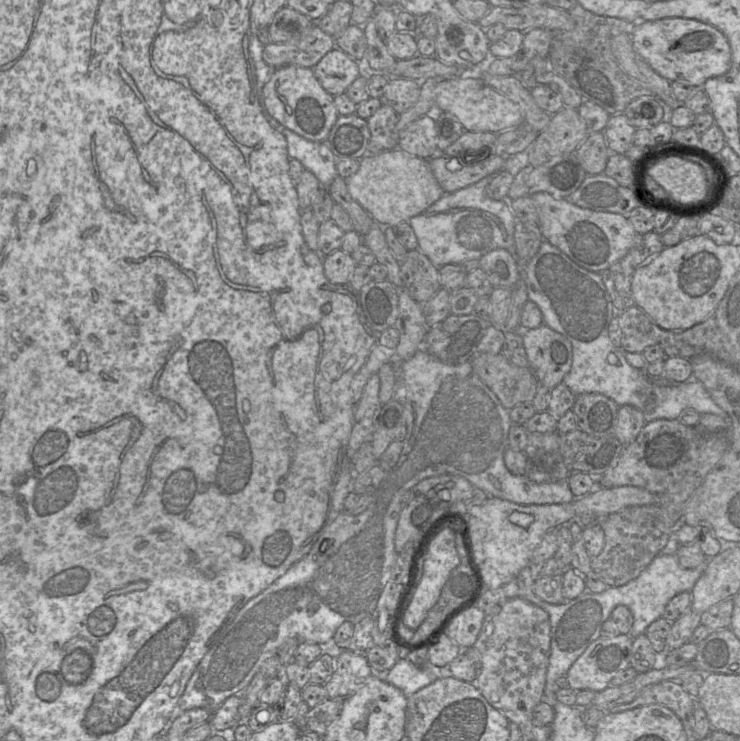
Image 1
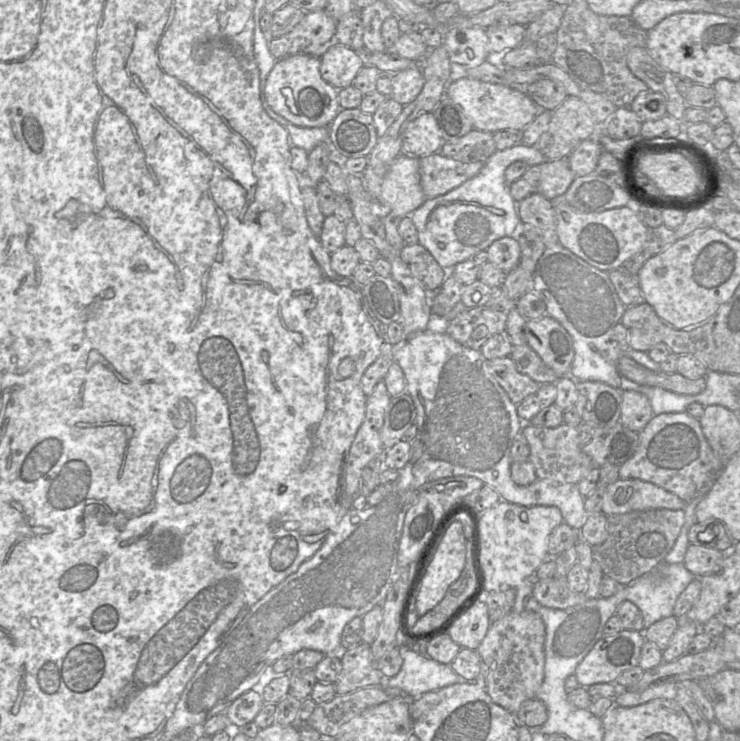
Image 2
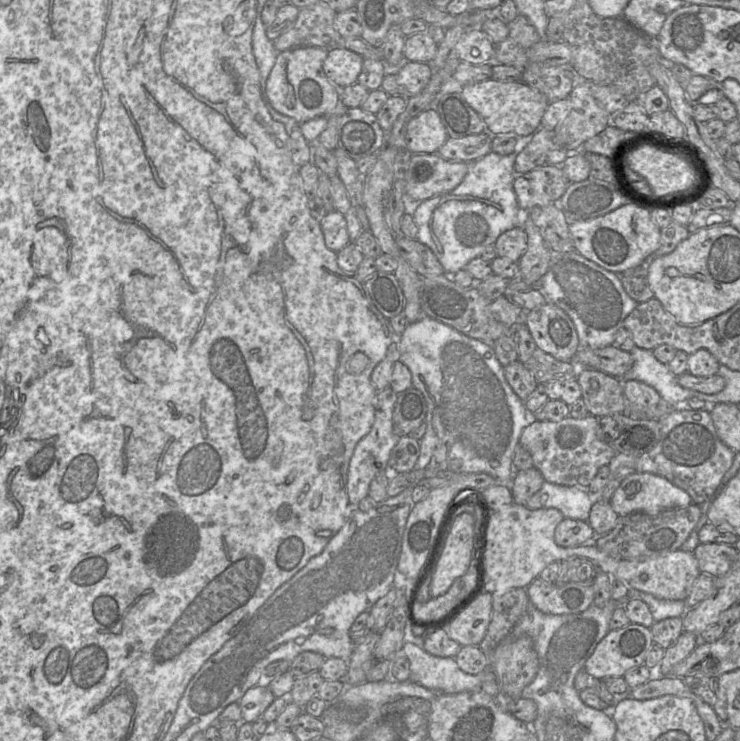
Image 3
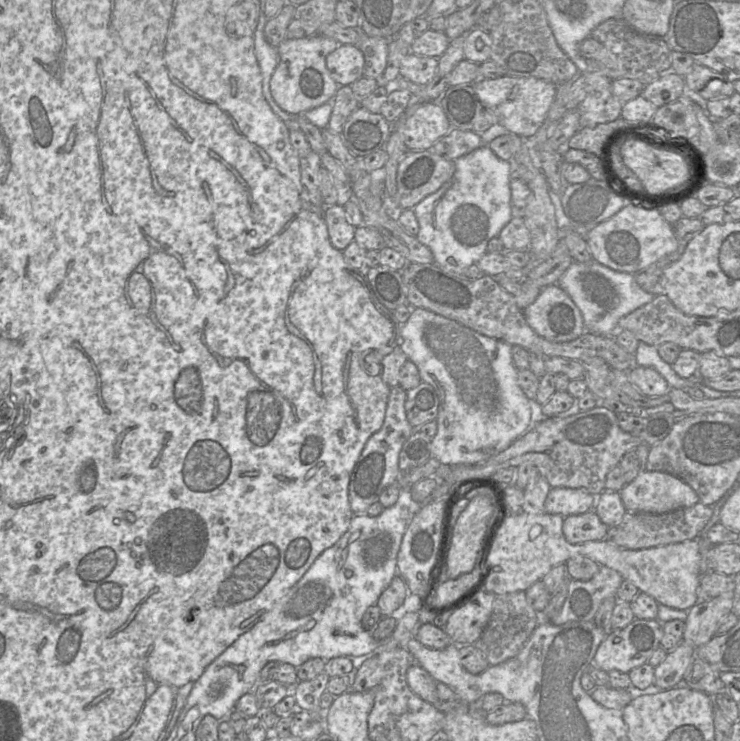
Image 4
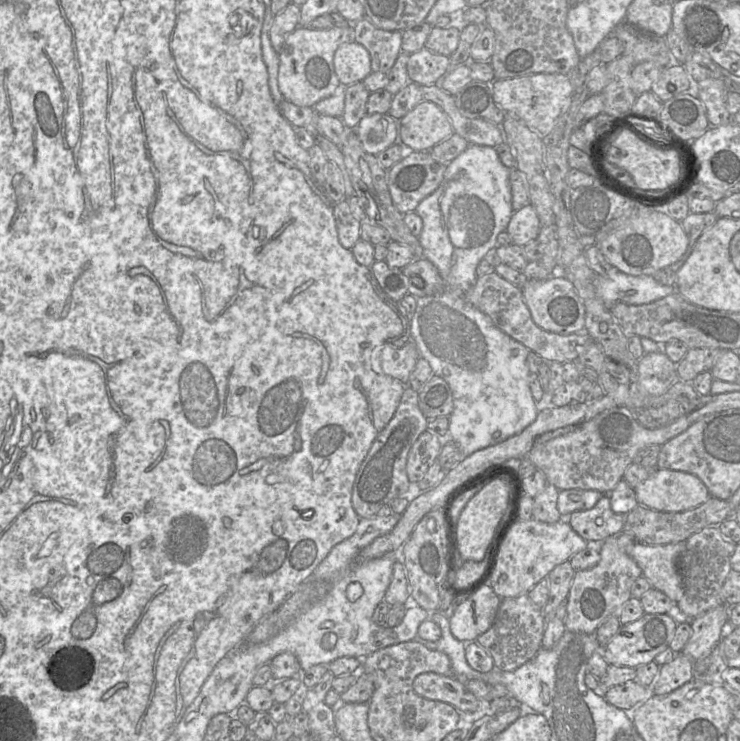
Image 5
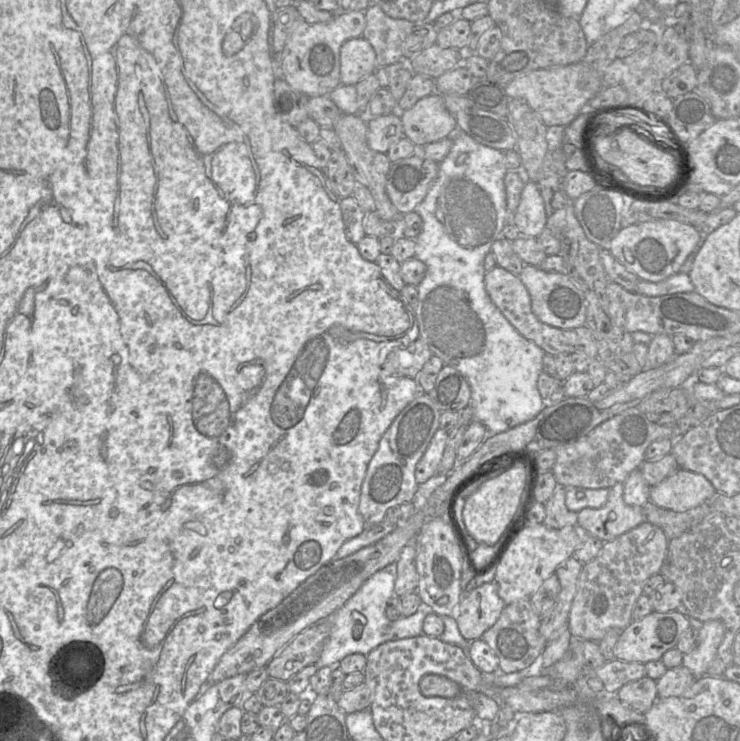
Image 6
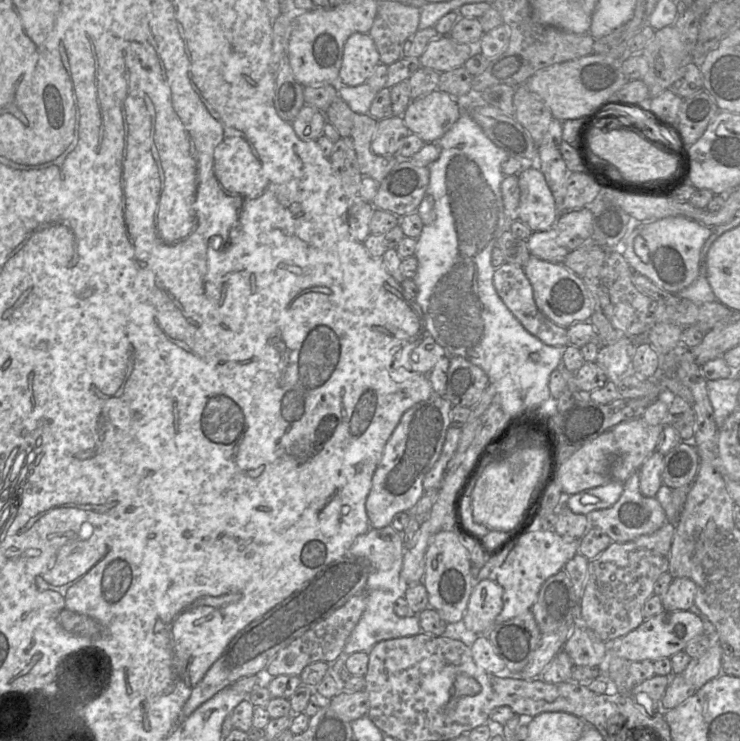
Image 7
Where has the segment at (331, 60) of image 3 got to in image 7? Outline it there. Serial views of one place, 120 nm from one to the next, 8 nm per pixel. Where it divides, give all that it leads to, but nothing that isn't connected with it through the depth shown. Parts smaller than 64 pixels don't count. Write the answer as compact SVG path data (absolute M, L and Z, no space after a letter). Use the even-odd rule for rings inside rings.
M353 33L344 46L339 85L358 86L366 83L379 63L380 54L370 35Z

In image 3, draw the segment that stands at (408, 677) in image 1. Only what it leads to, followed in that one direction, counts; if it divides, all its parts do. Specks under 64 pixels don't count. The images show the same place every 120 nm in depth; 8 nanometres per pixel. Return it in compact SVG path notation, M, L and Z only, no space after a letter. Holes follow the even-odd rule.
M404 642L403 652L410 664L410 677L408 681L419 684L435 694L457 694L466 691L479 691L482 682L487 679L485 671L490 667L489 664L482 672L470 675L459 668L455 658L434 656L411 642Z

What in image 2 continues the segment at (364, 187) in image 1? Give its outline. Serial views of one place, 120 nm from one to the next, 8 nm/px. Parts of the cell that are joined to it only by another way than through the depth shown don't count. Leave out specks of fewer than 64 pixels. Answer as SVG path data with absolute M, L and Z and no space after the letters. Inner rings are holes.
M400 154L385 175L379 204L384 210L405 217L410 216L425 200L420 183L419 158Z

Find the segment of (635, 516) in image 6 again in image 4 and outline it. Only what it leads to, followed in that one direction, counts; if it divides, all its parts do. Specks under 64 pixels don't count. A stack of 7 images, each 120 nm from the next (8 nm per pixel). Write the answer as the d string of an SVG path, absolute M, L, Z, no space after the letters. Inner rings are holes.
M594 510L566 516L562 525L563 535L571 544L605 539L608 529Z

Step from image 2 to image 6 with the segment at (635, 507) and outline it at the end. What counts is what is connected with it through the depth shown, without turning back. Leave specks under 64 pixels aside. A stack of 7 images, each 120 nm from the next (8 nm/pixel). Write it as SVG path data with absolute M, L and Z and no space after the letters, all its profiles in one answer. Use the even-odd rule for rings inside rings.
M678 469L650 488L649 501L664 509L683 512L701 505L715 492L703 475Z

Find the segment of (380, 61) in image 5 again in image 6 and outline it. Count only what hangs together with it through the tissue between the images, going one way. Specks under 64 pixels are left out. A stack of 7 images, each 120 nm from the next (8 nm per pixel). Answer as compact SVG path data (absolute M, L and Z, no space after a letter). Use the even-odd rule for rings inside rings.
M370 4L365 10L364 37L376 53L376 69L403 59L402 45L411 33L414 23L388 16L379 6Z

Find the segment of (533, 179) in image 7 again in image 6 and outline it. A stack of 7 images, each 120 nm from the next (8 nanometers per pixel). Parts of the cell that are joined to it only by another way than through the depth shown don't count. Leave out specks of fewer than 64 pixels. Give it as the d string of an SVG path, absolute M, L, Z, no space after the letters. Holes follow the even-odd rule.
M527 180L520 202L513 213L513 224L520 236L537 237L546 226L546 212L543 197L536 182Z

